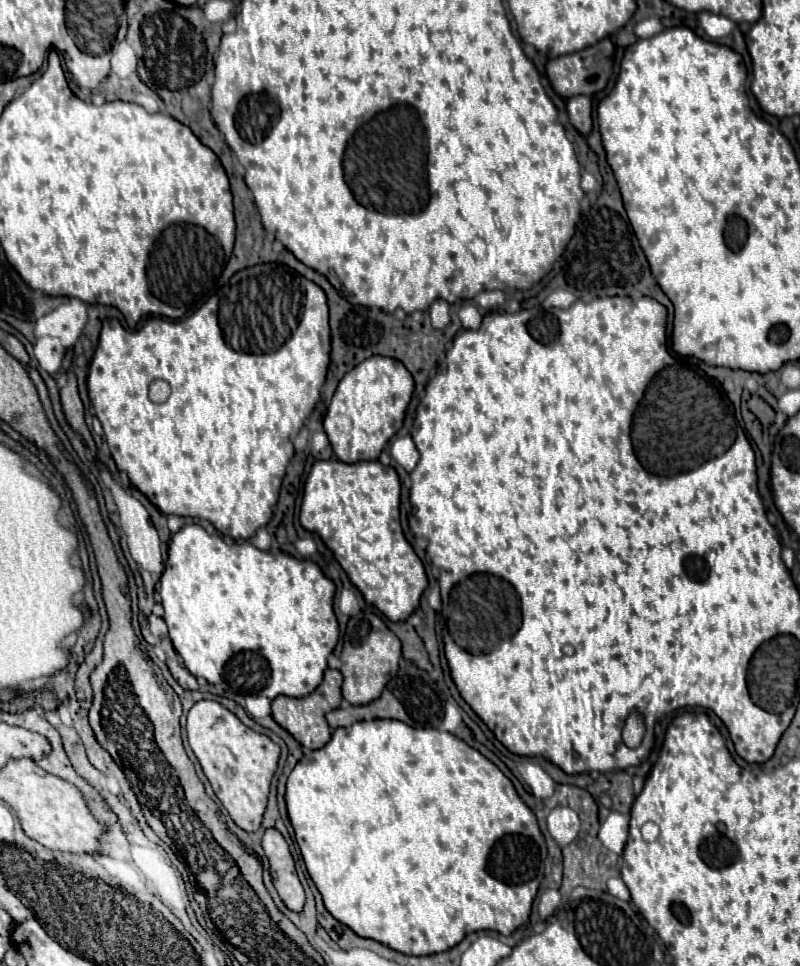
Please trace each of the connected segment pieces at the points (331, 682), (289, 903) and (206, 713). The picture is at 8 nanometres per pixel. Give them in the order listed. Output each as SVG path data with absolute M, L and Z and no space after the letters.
M326 670L322 683L317 687L313 694L307 698L289 698L289 696L277 696L273 700L273 720L285 728L303 748L309 750L319 750L323 748L329 738L331 738L331 728L325 720L325 714L339 708L342 701L341 687L343 677L338 670Z
M269 828L263 836L263 850L265 856L269 858L269 872L273 878L273 886L279 892L283 904L293 910L293 912L303 912L303 904L305 904L305 894L303 894L303 886L297 878L295 872L295 862L291 858L289 846L285 842L285 838L279 834L279 830Z
M201 700L189 710L187 740L231 820L245 832L259 830L269 798L271 778L279 762L279 746L265 734L257 734L241 724L235 714L211 700Z

